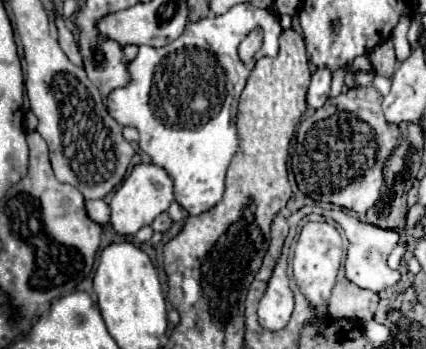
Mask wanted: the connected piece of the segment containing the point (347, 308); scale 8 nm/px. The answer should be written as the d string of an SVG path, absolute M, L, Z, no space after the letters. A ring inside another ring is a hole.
M343 268L337 276L337 284L327 300L327 312L325 318L329 320L357 320L367 324L373 320L373 312L377 308L379 296L371 290L355 288L355 284L347 284L343 276Z

